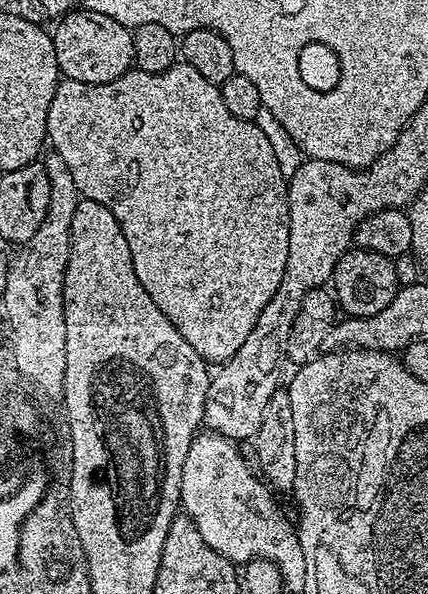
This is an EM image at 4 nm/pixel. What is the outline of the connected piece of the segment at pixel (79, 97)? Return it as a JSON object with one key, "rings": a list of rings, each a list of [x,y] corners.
{"rings":[[[179,60],[167,68],[167,72],[143,72],[134,68],[119,76],[119,80],[111,80],[107,84],[83,84],[70,78],[58,81],[51,108],[47,108],[47,142],[52,153],[63,156],[63,164],[67,164],[67,172],[71,172],[75,188],[79,188],[82,198],[103,204],[103,208],[115,216],[123,236],[127,236],[127,248],[131,248],[131,264],[135,268],[135,276],[139,276],[139,284],[143,284],[143,288],[147,288],[147,296],[159,304],[159,312],[175,324],[179,336],[183,336],[183,340],[187,340],[187,344],[191,344],[191,348],[195,348],[206,363],[220,364],[235,356],[243,340],[247,340],[251,328],[255,328],[259,312],[263,312],[263,308],[267,308],[267,300],[275,296],[285,275],[291,244],[289,183],[279,169],[270,141],[255,122],[233,116],[223,104],[220,85],[195,72],[191,64]]]}

